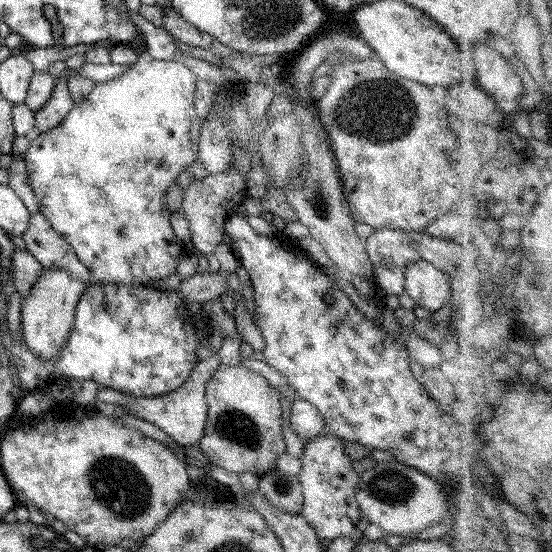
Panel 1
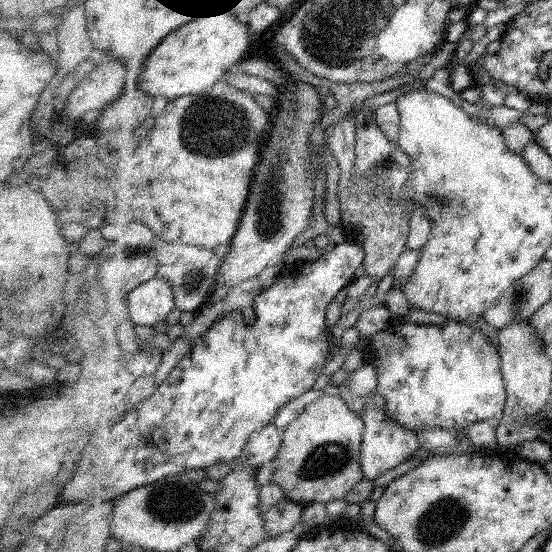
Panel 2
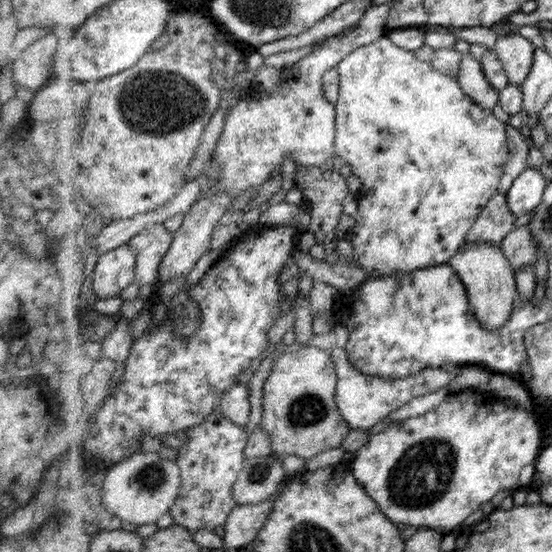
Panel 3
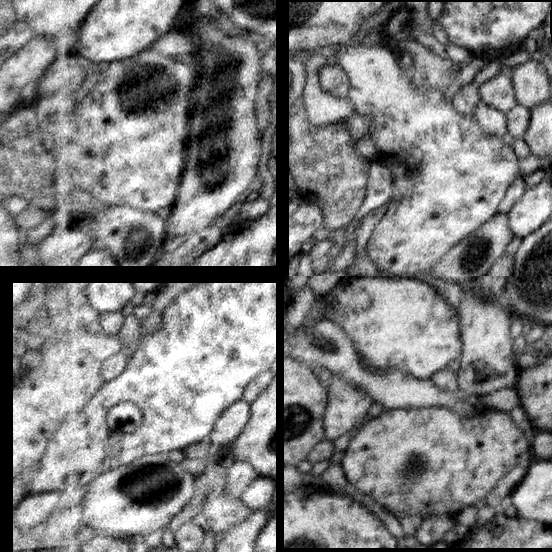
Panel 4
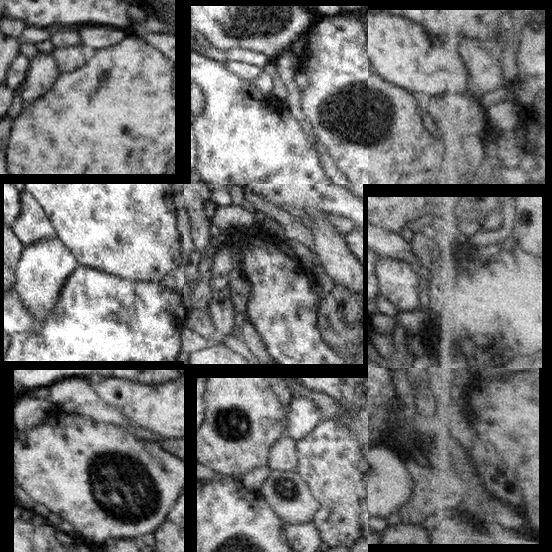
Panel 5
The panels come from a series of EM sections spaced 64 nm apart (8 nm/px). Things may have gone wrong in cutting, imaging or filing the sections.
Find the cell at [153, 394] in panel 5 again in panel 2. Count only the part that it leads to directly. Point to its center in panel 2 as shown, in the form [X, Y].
[384, 445]

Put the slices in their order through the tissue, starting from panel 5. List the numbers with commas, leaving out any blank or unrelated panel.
5, 3, 1, 2, 4

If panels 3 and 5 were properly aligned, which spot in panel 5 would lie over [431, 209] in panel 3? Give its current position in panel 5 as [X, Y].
[97, 211]

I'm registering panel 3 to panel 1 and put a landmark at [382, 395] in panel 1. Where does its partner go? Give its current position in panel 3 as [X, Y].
[156, 386]

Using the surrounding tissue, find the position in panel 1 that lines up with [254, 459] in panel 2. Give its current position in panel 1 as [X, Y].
[313, 437]

